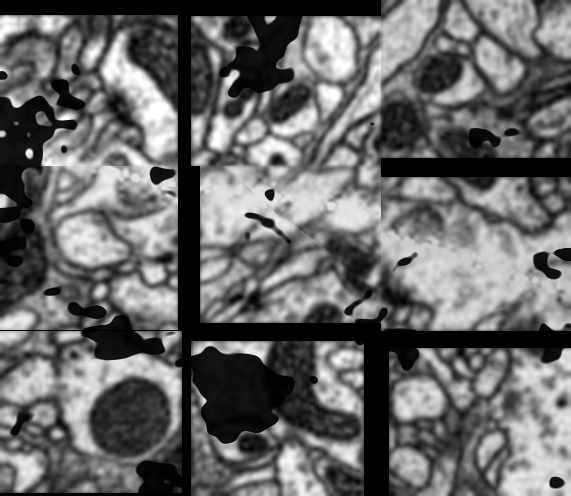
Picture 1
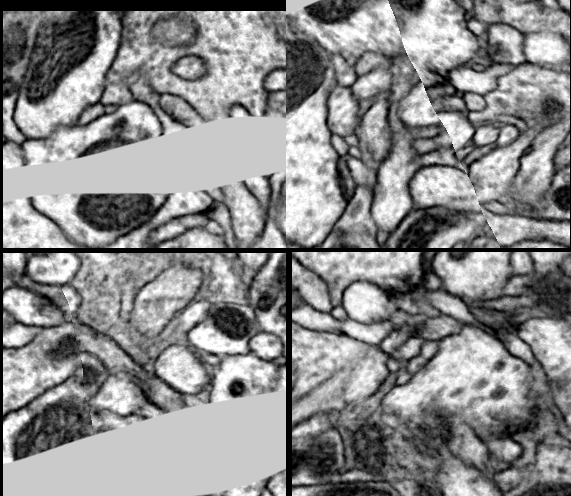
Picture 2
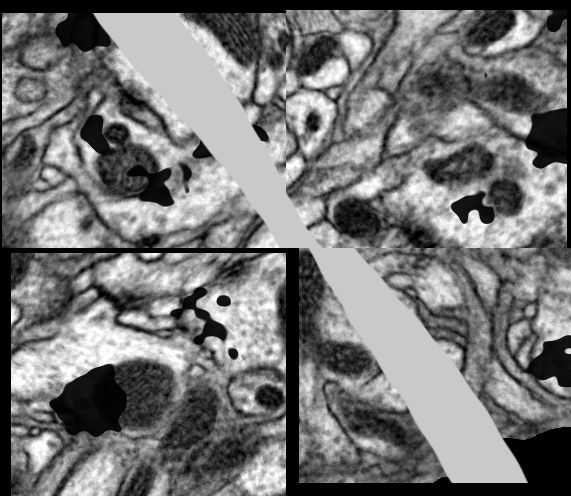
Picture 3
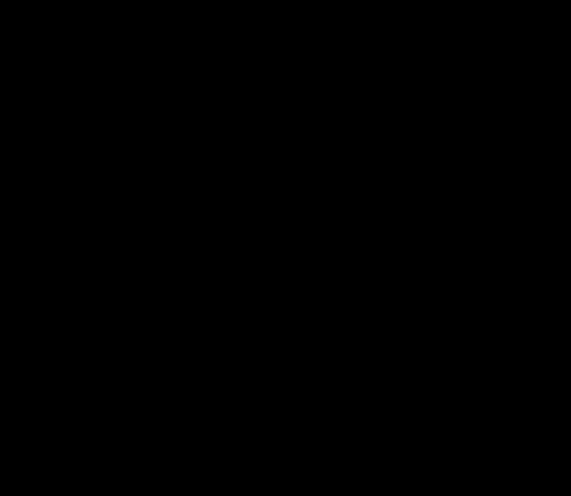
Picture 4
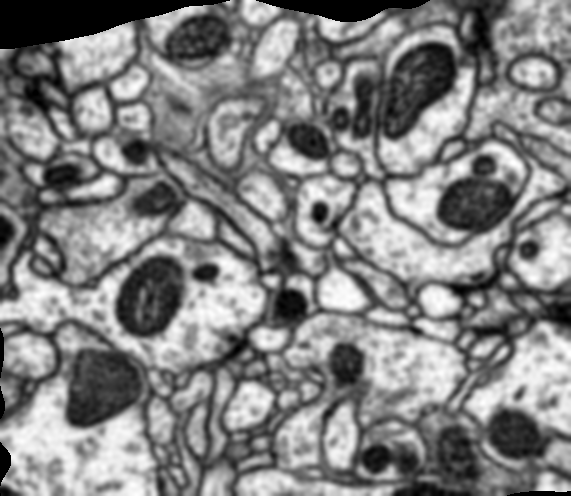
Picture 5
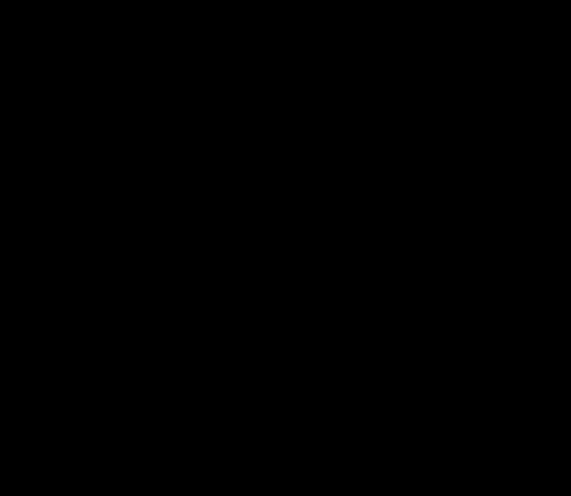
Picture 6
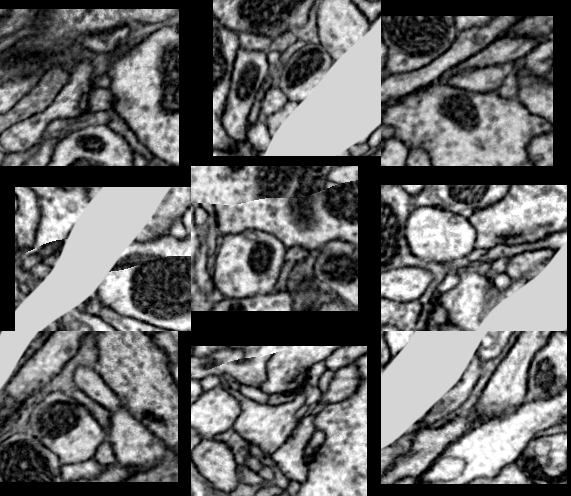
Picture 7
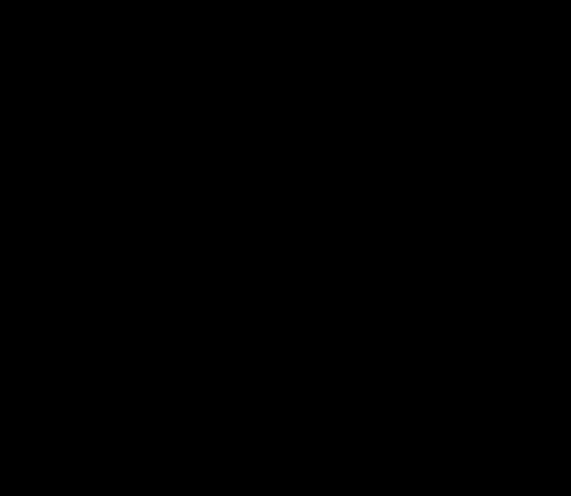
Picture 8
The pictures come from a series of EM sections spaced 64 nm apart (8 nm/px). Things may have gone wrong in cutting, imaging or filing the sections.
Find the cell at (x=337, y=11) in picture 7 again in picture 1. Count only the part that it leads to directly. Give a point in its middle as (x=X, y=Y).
(x=331, y=45)

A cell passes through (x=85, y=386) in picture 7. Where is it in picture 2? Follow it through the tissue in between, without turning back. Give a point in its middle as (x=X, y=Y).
(x=60, y=265)

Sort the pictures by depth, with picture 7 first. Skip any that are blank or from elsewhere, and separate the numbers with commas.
7, 1, 3, 5, 2

